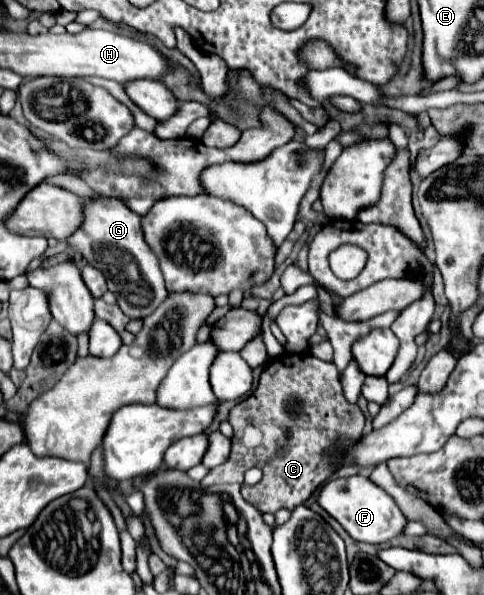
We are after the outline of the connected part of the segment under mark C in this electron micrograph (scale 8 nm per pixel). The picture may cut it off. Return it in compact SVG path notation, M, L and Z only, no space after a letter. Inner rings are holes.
M281 354L279 358L275 358L273 362L269 362L259 378L259 384L255 388L255 392L245 398L243 402L235 404L229 412L227 418L235 430L233 436L233 446L231 446L231 454L229 458L215 466L213 470L209 470L209 474L201 480L201 486L213 486L213 484L227 484L227 482L239 482L241 484L241 496L253 504L257 510L261 512L277 512L281 508L289 508L293 510L295 506L303 504L317 486L321 486L335 470L329 464L327 458L323 458L323 450L329 448L337 438L345 440L345 442L353 442L363 434L363 424L365 424L365 416L359 410L357 404L349 404L347 398L343 396L343 386L341 386L341 372L337 370L335 364L323 362L319 358L315 358L313 354ZM245 416L259 416L259 418L269 418L269 424L265 424L265 440L261 448L255 450L247 450L241 446L239 438L241 438L241 430L247 424ZM249 468L261 468L263 470L263 478L261 482L257 482L255 486L245 484L245 472Z

